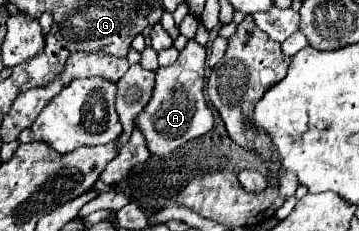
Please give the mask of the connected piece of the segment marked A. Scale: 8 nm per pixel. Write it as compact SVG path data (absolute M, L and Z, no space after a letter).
M190 41L186 49L180 51L180 57L174 65L160 67L160 71L156 71L156 87L152 99L134 119L134 125L144 131L144 139L152 155L166 157L176 147L202 137L212 129L214 117L204 99L204 61L206 49L196 41Z

